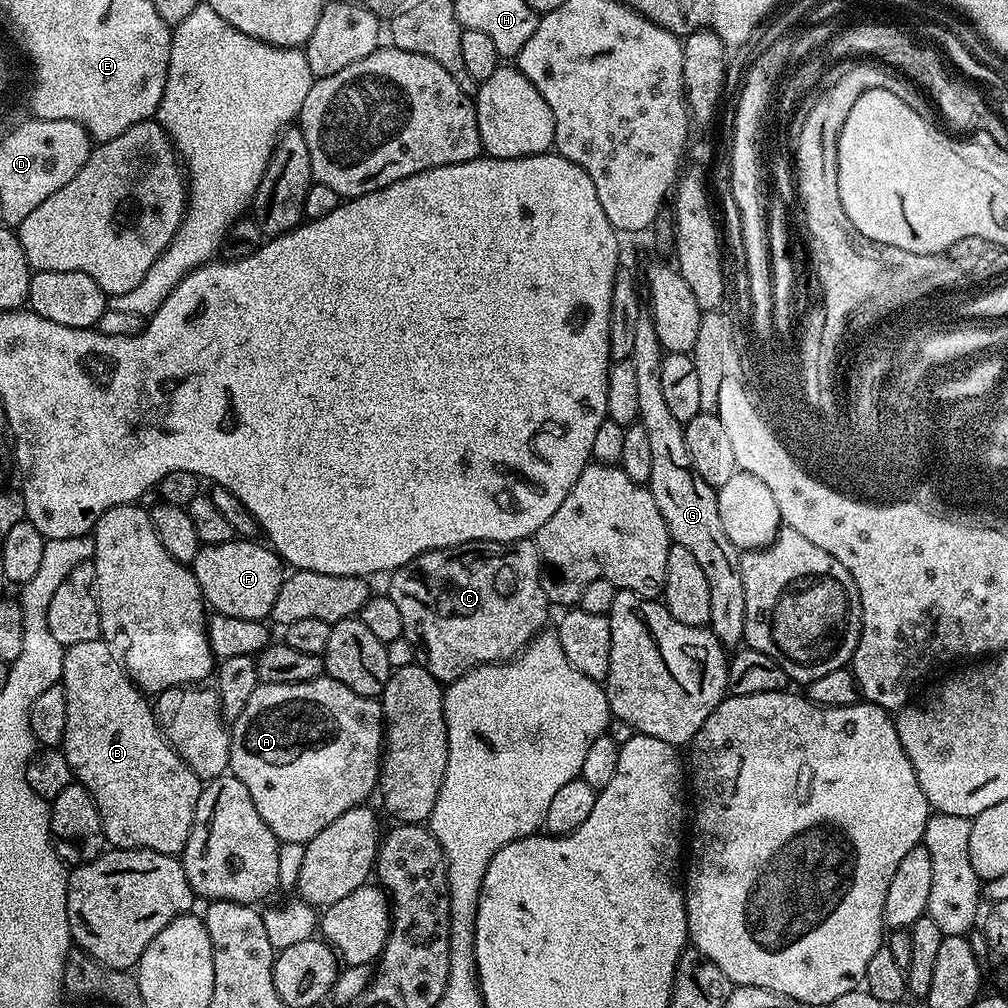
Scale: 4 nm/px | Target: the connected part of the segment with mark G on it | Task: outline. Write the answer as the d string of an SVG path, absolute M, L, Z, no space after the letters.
M641 314L638 318L638 338L634 338L634 354L630 362L638 374L639 423L650 434L650 452L654 457L648 484L654 494L654 502L658 502L658 510L662 510L668 535L698 558L702 574L706 574L706 582L710 582L710 630L725 649L736 650L744 644L746 630L746 590L742 586L741 553L732 545L730 538L726 538L726 530L722 528L716 501L717 489L711 488L702 474L698 474L690 458L690 450L686 450L684 424L674 418L662 394L665 355L651 315Z

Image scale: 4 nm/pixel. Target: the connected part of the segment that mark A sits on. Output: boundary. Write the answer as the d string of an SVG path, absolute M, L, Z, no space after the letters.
M325 674L317 680L300 682L298 684L265 684L261 683L250 696L250 702L242 710L242 714L231 725L232 733L232 763L230 765L231 775L236 776L250 790L250 798L254 798L254 806L258 806L258 814L262 814L262 822L270 826L270 830L276 839L283 843L298 843L305 845L310 843L315 836L322 834L330 822L342 818L346 810L359 808L365 803L368 795L375 793L380 779L380 766L382 753L386 747L386 725L384 722L384 705L379 699L354 694L350 686L342 686L342 682L332 679Z

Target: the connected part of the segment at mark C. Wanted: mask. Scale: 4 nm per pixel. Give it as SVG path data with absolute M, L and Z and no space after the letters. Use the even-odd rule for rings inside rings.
M488 542L463 550L427 552L391 573L390 595L402 614L403 637L416 648L422 667L447 686L478 666L508 662L519 656L547 625L550 596L546 584L544 588L540 581L540 568L542 557L535 543L509 546Z

